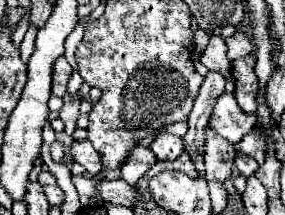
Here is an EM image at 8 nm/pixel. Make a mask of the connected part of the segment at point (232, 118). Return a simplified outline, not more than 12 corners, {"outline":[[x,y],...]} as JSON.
{"outline":[[230,93],[210,113],[210,129],[236,145],[257,123]]}

